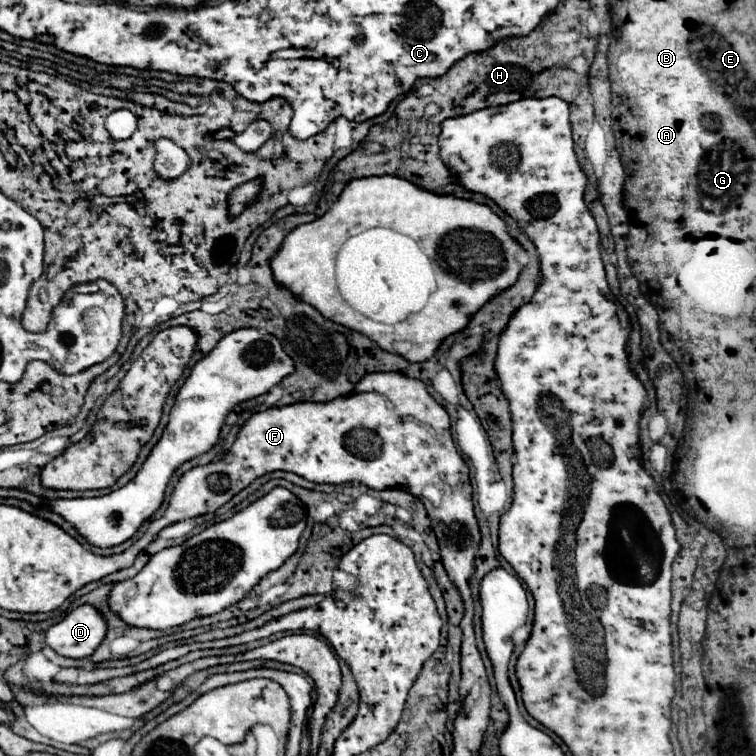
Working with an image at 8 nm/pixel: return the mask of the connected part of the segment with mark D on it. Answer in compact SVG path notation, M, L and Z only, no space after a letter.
M82 605L46 631L46 643L62 657L90 657L106 637L106 619L98 609Z

